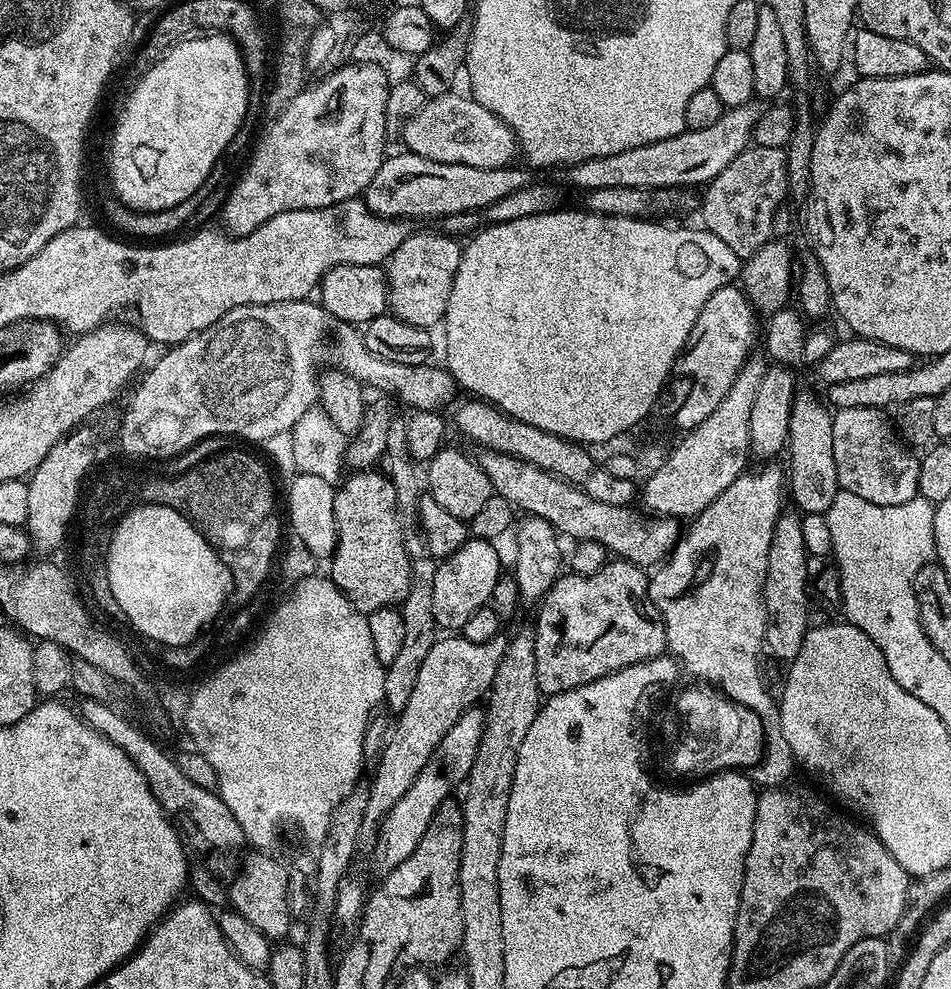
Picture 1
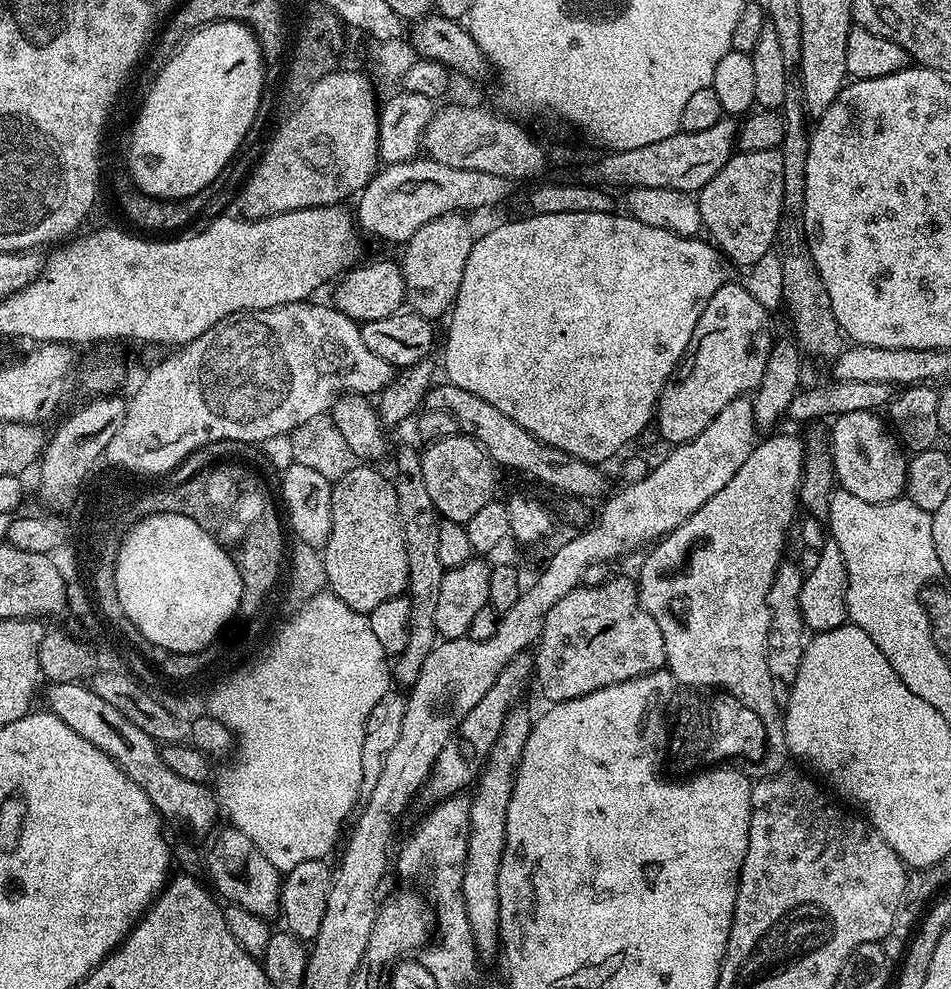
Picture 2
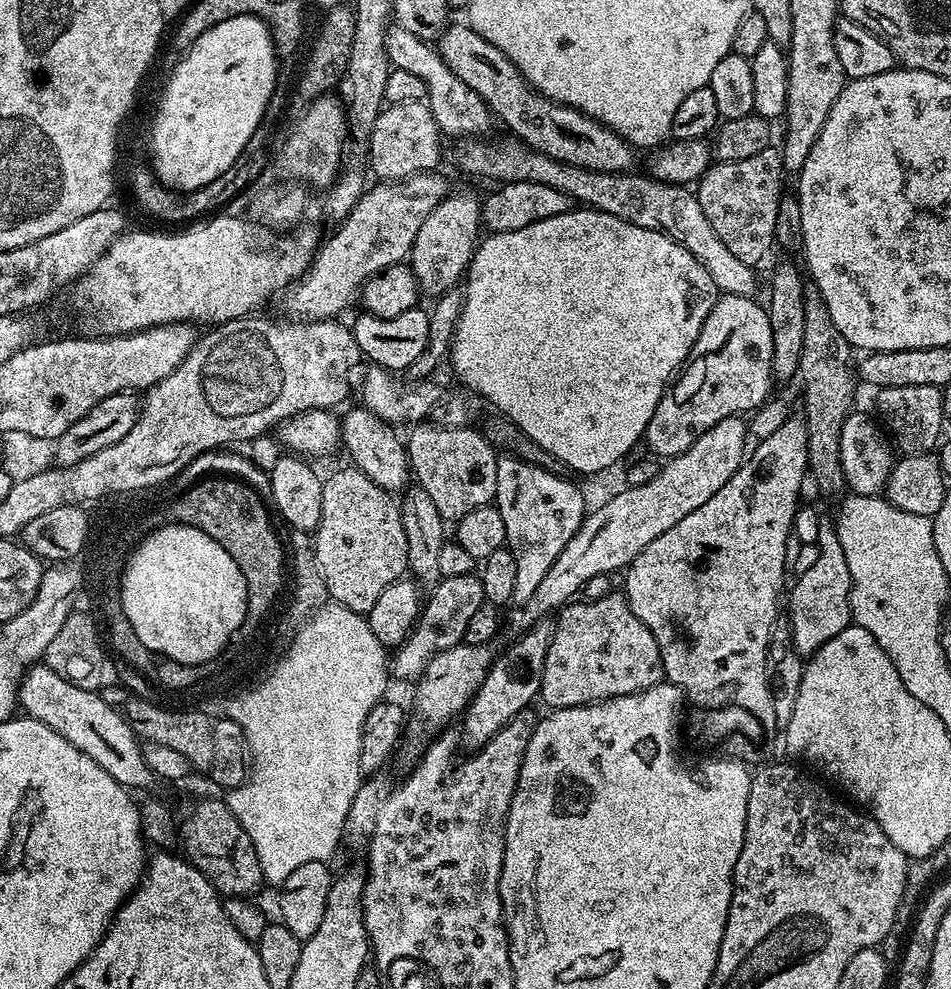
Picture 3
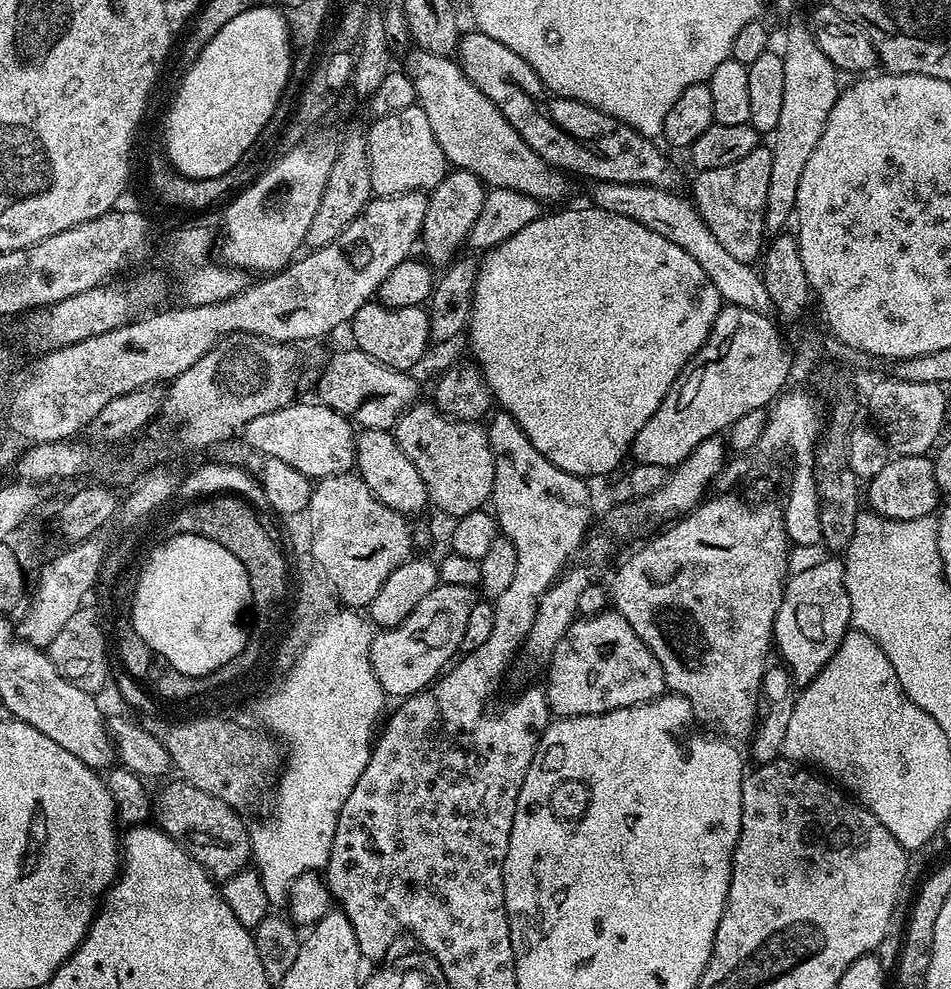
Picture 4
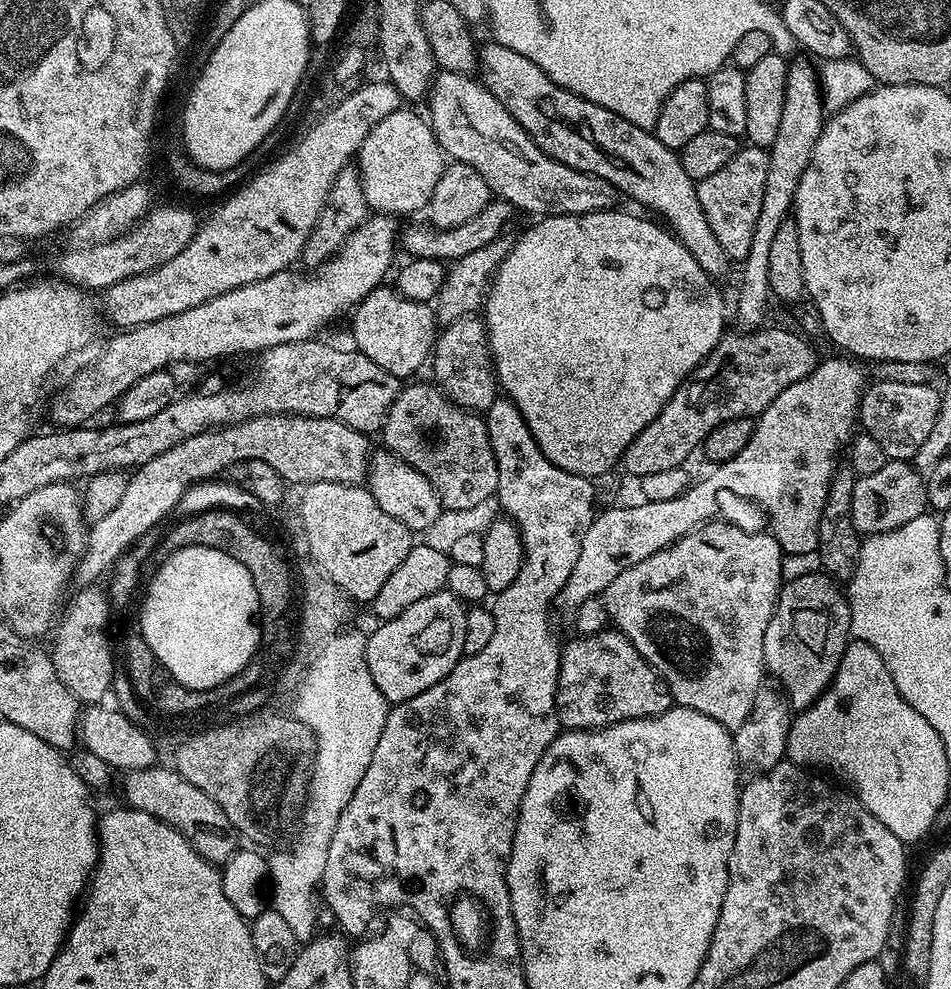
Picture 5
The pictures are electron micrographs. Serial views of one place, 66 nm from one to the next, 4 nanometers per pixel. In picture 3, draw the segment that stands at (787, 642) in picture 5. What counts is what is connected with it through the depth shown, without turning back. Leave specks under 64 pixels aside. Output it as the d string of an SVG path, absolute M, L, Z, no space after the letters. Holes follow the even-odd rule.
M818 519L818 538L815 543L818 546L818 558L814 561L814 566L810 566L810 570L801 572L795 577L796 585L793 586L792 593L790 588L786 596L786 604L788 600L786 623L792 633L792 645L801 654L817 652L819 648L826 646L826 642L830 642L830 638L834 638L834 634L842 634L842 630L846 630L849 624L853 623L850 566L846 566L846 554L842 550L842 542L838 542L836 525L831 519Z

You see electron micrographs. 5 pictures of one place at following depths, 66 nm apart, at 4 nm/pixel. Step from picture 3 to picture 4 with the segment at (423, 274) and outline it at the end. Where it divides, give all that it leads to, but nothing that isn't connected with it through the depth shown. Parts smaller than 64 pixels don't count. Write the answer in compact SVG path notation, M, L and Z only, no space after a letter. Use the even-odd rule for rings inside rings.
M459 170L449 171L436 188L431 189L426 206L426 218L422 222L422 245L427 263L432 266L447 266L457 259L460 243L468 239L478 214L482 214L482 206L486 195L486 185L474 174Z

